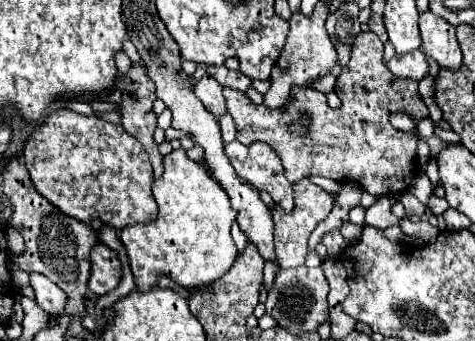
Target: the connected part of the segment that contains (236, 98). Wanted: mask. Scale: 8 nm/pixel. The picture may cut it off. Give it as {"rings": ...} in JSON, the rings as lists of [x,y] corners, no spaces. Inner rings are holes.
{"rings":[[[370,31],[360,33],[352,43],[350,61],[358,61],[346,67],[336,81],[336,93],[342,99],[340,109],[330,109],[326,94],[314,89],[296,87],[292,101],[284,109],[266,109],[266,105],[254,105],[244,91],[224,87],[224,99],[228,113],[238,127],[236,139],[244,145],[256,141],[268,143],[284,165],[284,175],[290,183],[310,175],[330,177],[340,183],[358,183],[370,195],[400,195],[408,191],[417,171],[418,137],[416,133],[400,131],[390,125],[390,115],[406,113],[420,123],[428,117],[428,107],[422,103],[418,81],[394,77],[382,63],[384,47],[378,47],[378,37]],[[300,115],[310,117],[310,133],[306,137],[290,137],[288,129]]]}

